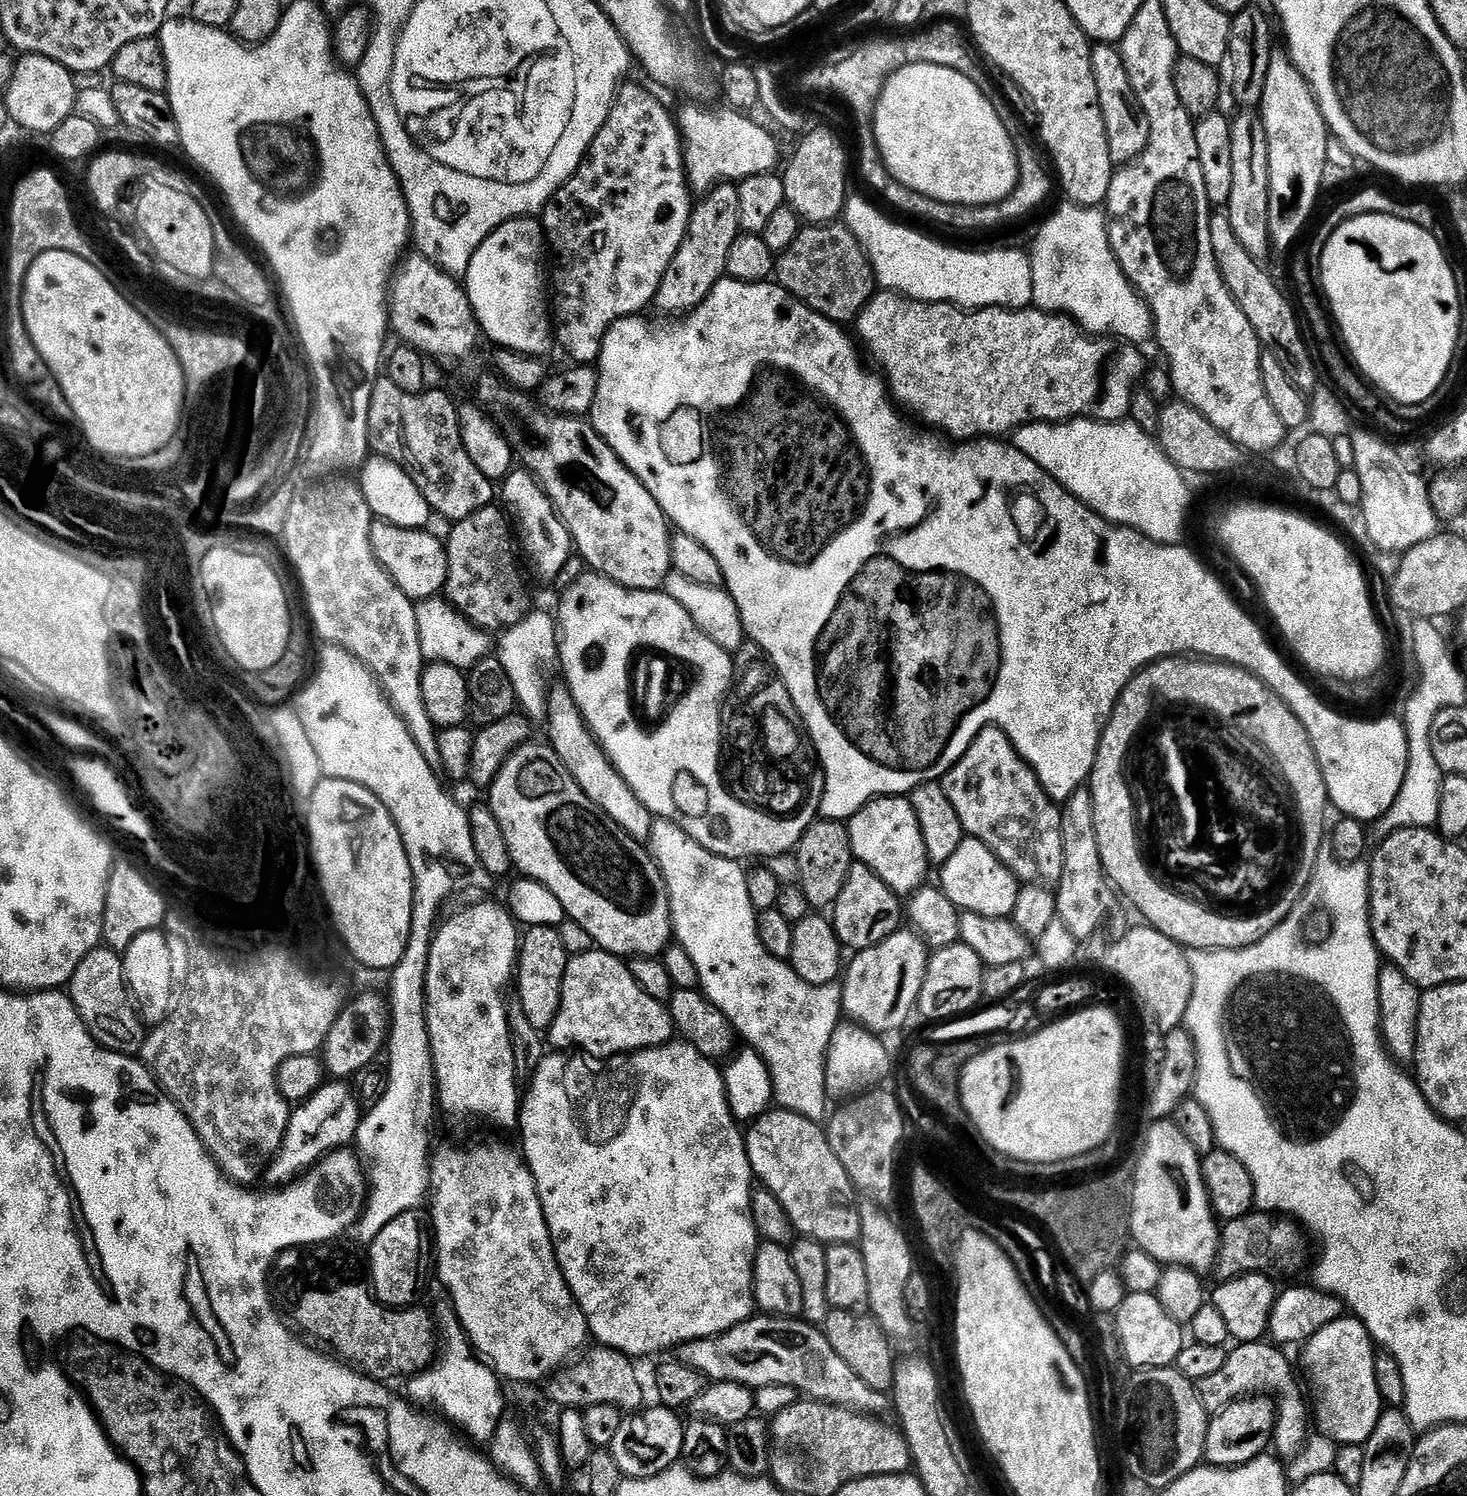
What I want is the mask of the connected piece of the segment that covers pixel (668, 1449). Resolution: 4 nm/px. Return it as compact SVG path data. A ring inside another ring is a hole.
M663 1406L645 1407L637 1414L624 1416L622 1426L618 1426L618 1434L614 1434L610 1449L614 1462L618 1462L621 1477L649 1480L673 1467L681 1459L686 1424L676 1416L679 1415L673 1409Z

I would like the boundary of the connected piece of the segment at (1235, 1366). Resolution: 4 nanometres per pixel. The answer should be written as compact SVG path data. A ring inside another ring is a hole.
M1257 1342L1254 1344L1237 1343L1229 1351L1226 1362L1210 1378L1202 1378L1198 1382L1198 1391L1202 1406L1209 1414L1219 1414L1223 1408L1229 1408L1236 1400L1265 1395L1278 1399L1278 1443L1274 1452L1277 1457L1291 1462L1305 1455L1310 1443L1308 1424L1310 1428L1310 1404L1306 1392L1300 1389L1296 1381L1296 1372L1292 1364L1283 1356L1281 1349L1272 1342Z

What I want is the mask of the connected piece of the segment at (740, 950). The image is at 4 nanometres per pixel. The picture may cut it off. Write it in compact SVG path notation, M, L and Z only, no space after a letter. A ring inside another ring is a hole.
M659 818L653 819L650 826L650 839L647 840L646 844L652 853L652 859L660 867L660 873L666 882L668 901L670 902L670 910L672 911L672 931L674 933L675 943L682 945L686 950L686 954L690 954L690 962L694 962L694 966L698 970L698 978L700 979L699 987L702 989L704 995L708 997L708 1001L714 1006L718 1006L718 1010L722 1010L724 1017L736 1029L737 1037L741 1041L746 1040L749 1043L747 1045L764 1059L764 1064L768 1067L768 1073L772 1079L772 1095L775 1103L779 1107L785 1108L788 1112L802 1114L806 1118L817 1122L823 1121L826 1113L829 1111L828 1106L830 1106L830 1099L827 1096L826 1090L828 1047L831 1044L831 1036L834 1034L837 1025L841 1023L842 1009L844 1006L844 994L841 985L836 982L830 984L811 984L810 982L806 982L792 969L792 965L788 960L774 958L774 954L770 954L766 950L766 946L762 946L762 938L758 938L758 926L756 925L758 913L756 907L750 902L750 893L746 891L746 878L748 874L745 865L741 861L732 860L729 856L719 856L710 850L706 850L706 846L702 846L694 837L686 834L686 830L682 830L682 826Z

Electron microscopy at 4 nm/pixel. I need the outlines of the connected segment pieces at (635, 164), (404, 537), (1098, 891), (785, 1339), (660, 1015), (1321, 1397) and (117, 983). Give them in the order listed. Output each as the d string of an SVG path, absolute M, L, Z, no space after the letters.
M625 83L616 93L616 101L612 103L610 114L606 118L602 130L598 130L594 142L589 146L584 161L578 166L576 173L552 195L552 199L549 200L542 213L547 247L551 251L552 248L556 251L556 256L560 259L561 266L564 267L556 272L556 297L553 295L550 300L550 316L554 321L554 340L555 343L560 343L561 350L572 359L573 365L595 365L599 361L602 342L609 326L627 316L643 313L643 308L647 304L649 307L655 301L658 286L662 282L666 270L670 270L670 262L674 262L674 254L678 254L678 250L682 246L693 207L694 196L690 191L688 173L684 171L684 145L673 113L671 116L664 109L663 102L654 93L647 92L642 85Z
M373 519L370 542L378 562L390 574L396 588L414 602L439 597L448 577L448 550L443 539L424 528L403 528L385 520Z
M1087 787L1077 790L1062 804L1062 850L1064 872L1058 881L1056 894L1057 917L1065 922L1077 941L1090 937L1109 914L1116 900L1112 897L1113 885L1104 872L1099 856L1098 835L1095 833L1094 802Z
M767 1314L753 1315L752 1319L744 1320L738 1326L726 1330L720 1336L711 1336L701 1340L691 1340L683 1345L683 1363L690 1365L707 1376L712 1382L734 1382L746 1384L749 1388L757 1390L771 1384L781 1384L795 1388L800 1394L825 1404L847 1406L861 1414L880 1414L884 1407L889 1407L890 1400L887 1395L862 1382L838 1354L834 1354L834 1346L824 1337L823 1331L817 1325L805 1322L800 1318L777 1318Z
M593 950L569 959L562 978L560 1009L546 1032L547 1043L556 1047L553 1049L581 1048L592 1056L615 1058L667 1044L673 1036L674 1025L667 1007L634 982L621 957Z
M1345 1315L1318 1330L1303 1345L1302 1351L1304 1368L1312 1383L1310 1396L1314 1401L1315 1427L1317 1424L1319 1431L1337 1445L1366 1445L1382 1413L1378 1382L1374 1378L1378 1348L1366 1326L1355 1316Z
M97 946L93 952L86 954L86 958L82 958L82 962L78 962L78 970L74 970L66 991L101 1048L125 1054L139 1053L146 1039L146 1025L140 1019L137 1005L128 991L121 953L107 946Z

